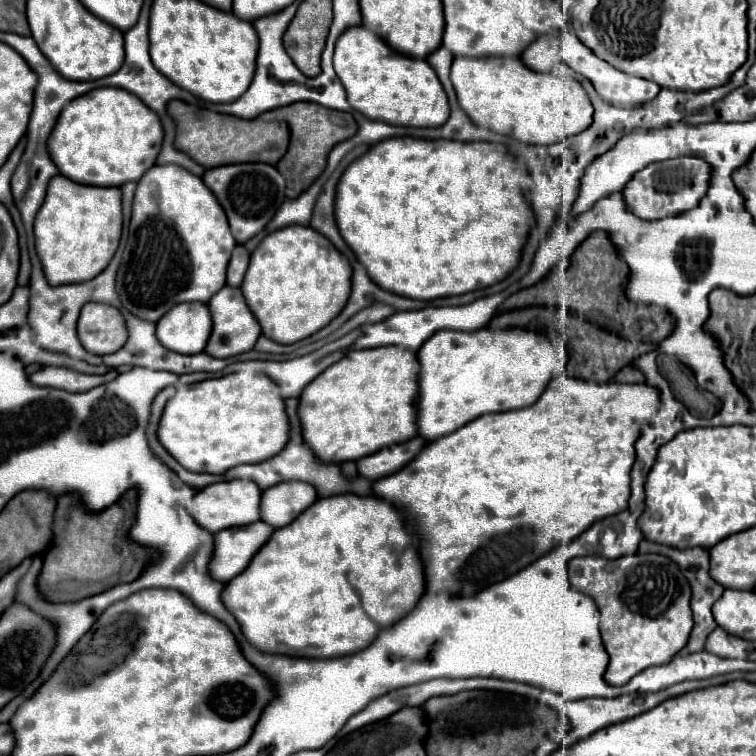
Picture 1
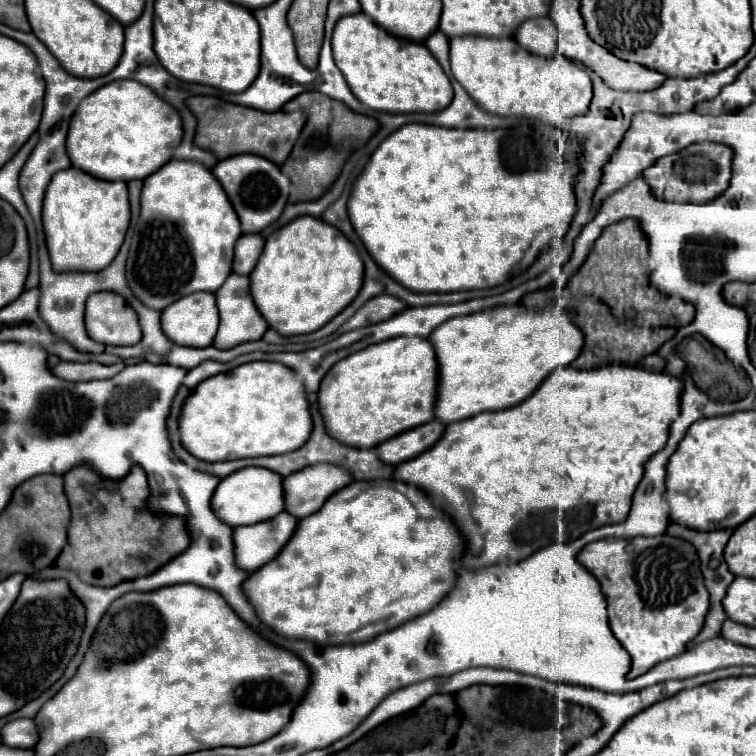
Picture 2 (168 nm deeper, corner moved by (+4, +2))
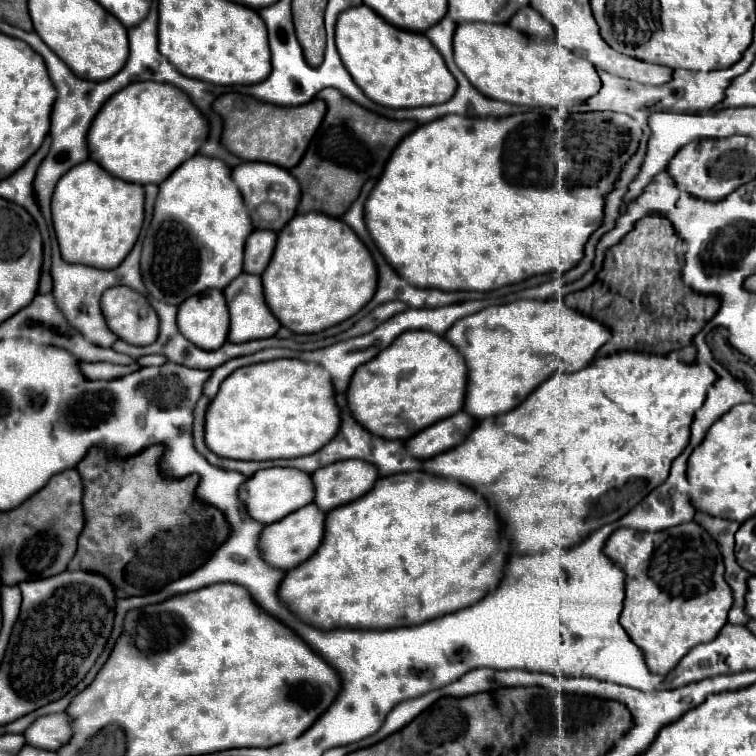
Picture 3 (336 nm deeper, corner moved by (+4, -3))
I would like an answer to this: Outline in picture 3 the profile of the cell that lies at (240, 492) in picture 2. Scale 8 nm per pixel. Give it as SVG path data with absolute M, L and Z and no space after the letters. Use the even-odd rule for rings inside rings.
M267 468L267 470L259 470L257 474L253 474L241 488L239 496L247 504L247 510L255 520L263 524L271 524L303 508L305 504L313 502L313 482L309 482L309 474L301 474L301 470Z

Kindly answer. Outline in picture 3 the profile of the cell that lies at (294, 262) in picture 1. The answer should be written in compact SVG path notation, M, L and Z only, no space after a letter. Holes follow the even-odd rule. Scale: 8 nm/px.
M297 214L277 238L275 254L261 274L265 300L283 326L313 334L351 318L377 290L377 264L361 238L339 218Z

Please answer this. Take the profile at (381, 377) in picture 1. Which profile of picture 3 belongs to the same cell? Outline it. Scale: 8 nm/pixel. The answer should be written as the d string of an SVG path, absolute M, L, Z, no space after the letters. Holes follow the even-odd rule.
M411 330L371 362L357 368L347 398L353 416L387 440L409 440L423 428L453 416L465 404L467 364L459 350L439 334Z

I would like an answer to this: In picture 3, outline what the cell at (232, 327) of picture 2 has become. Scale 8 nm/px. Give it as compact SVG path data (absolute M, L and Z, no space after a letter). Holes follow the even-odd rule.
M239 274L225 290L223 290L227 304L229 304L229 314L231 314L231 328L229 328L229 342L249 342L257 338L269 338L275 336L277 330L281 328L279 320L273 316L269 310L265 296L263 296L263 284L261 276L257 274Z

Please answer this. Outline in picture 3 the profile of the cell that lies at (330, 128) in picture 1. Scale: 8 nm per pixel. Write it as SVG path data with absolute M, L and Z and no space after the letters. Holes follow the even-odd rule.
M325 88L317 98L327 102L327 116L317 130L315 138L309 144L303 160L291 170L303 190L303 202L299 202L297 214L311 210L325 212L329 216L343 216L349 206L359 196L363 184L369 178L379 178L383 168L395 150L395 146L417 128L415 120L389 120L379 116L363 106L357 106L353 100L345 98L335 88ZM339 108L339 124L337 124Z

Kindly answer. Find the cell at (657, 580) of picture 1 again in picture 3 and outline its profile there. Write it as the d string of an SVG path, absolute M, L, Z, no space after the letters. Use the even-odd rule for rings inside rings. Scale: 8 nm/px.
M685 522L659 532L619 528L609 536L605 554L627 574L621 626L645 652L653 674L669 674L693 646L711 642L727 624L733 590L725 580L723 554L699 524Z

